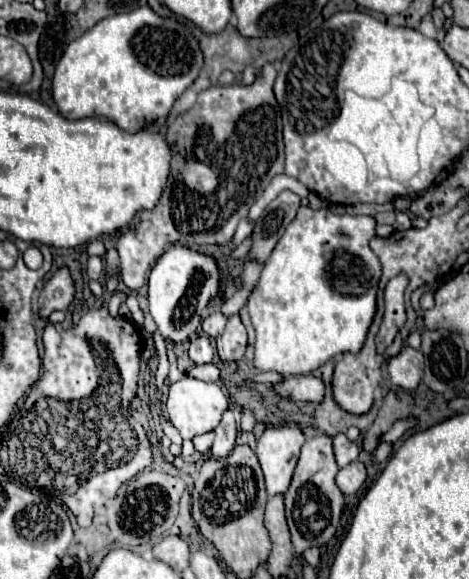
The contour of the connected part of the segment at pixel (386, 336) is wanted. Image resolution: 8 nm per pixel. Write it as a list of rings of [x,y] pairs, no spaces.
[[[399,273],[385,287],[385,317],[379,327],[379,335],[375,339],[379,353],[383,353],[393,343],[399,329],[403,329],[403,321],[405,321],[403,293],[407,289],[407,283],[409,283],[407,275]]]

